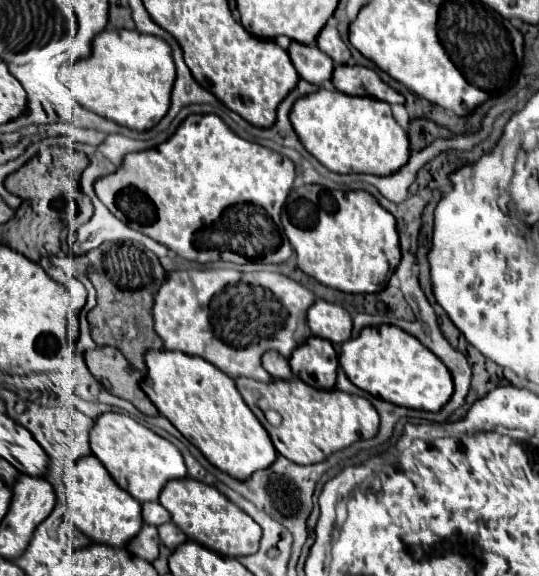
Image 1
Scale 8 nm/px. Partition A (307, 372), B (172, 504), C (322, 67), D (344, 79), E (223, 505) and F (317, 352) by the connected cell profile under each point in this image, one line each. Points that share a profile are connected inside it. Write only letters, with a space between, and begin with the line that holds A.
A F
B E
C
D

